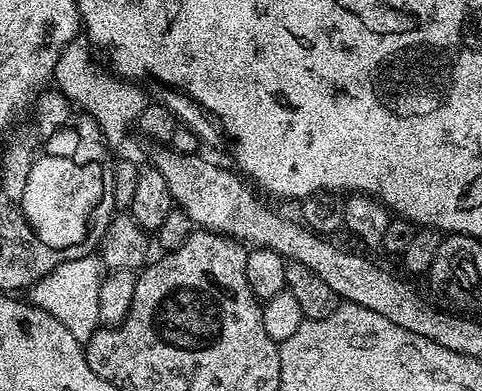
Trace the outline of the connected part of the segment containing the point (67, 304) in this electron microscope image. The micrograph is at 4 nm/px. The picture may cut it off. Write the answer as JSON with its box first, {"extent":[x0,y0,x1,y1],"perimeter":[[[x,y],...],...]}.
{"extent":[27,252,103,344],"perimeter":[[[86,252],[81,258],[68,258],[58,264],[49,274],[28,287],[27,298],[40,310],[46,310],[71,336],[84,344],[90,336],[102,325],[99,316],[99,288],[103,277],[103,263],[100,257]]]}

